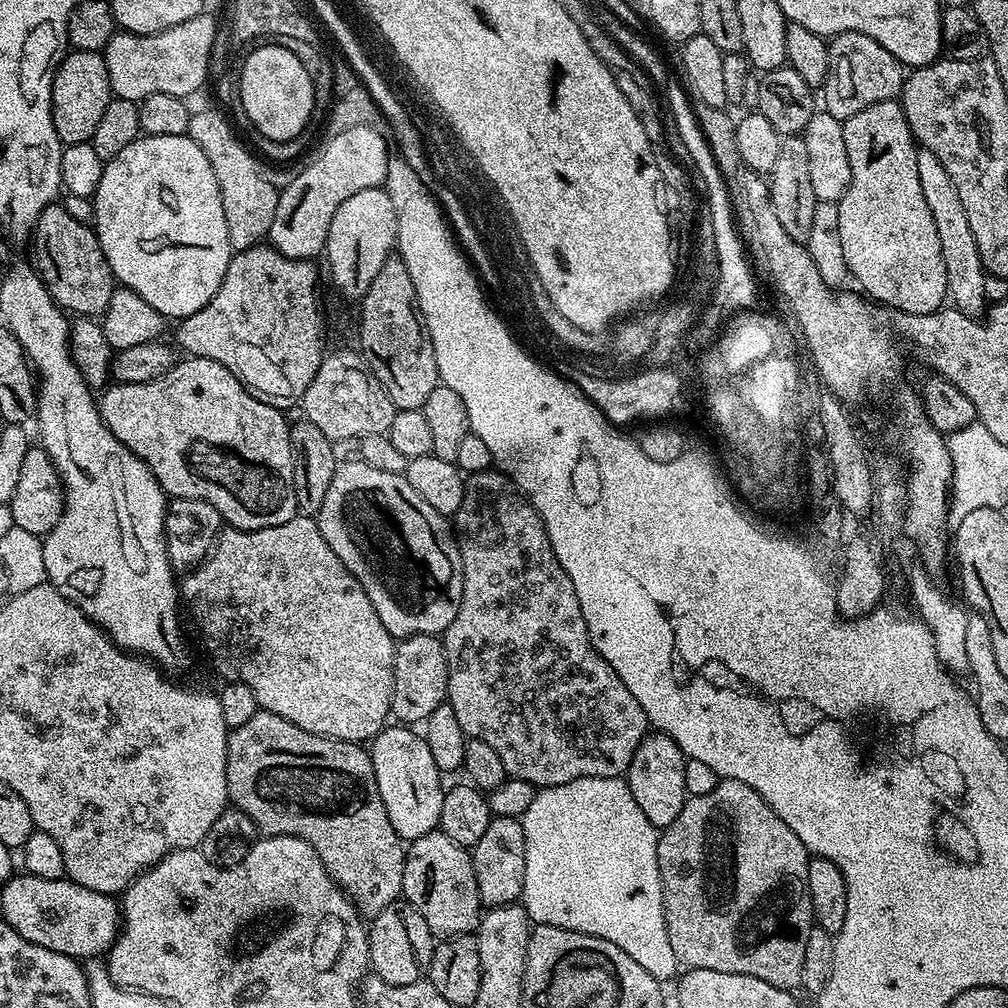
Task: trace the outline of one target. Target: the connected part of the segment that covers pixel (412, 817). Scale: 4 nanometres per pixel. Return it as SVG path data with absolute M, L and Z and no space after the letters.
M385 726L376 735L370 744L370 755L390 826L394 826L401 840L411 842L422 838L422 834L439 829L446 788L440 785L442 774L430 755L430 746L426 746L423 735L408 726L395 727Z

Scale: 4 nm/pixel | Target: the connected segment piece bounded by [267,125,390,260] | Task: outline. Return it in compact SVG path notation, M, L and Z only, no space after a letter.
M358 125L329 135L324 153L314 157L304 172L280 188L278 210L274 210L274 222L267 234L271 247L295 260L312 260L323 253L334 210L338 210L346 198L358 194L358 190L378 188L387 181L390 153L378 129L373 125Z

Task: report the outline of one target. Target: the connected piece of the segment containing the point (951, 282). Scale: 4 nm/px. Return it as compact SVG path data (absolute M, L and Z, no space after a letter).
M917 147L916 157L922 195L926 198L926 206L934 218L934 226L938 226L938 243L942 246L942 263L946 265L946 286L951 303L959 312L965 312L968 316L983 317L990 304L990 299L988 300L990 277L982 266L982 258L978 254L978 242L974 242L974 234L970 231L966 210L958 198L958 190L954 190L954 182L950 182L950 174L946 174L942 162L938 162L938 158L930 149Z

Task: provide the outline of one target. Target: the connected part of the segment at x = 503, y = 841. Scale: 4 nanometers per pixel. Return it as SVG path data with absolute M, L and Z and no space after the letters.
M496 816L486 826L486 834L482 834L475 848L471 849L474 874L478 878L478 894L481 905L497 908L503 904L514 904L521 899L526 874L526 838L523 823L515 816Z

